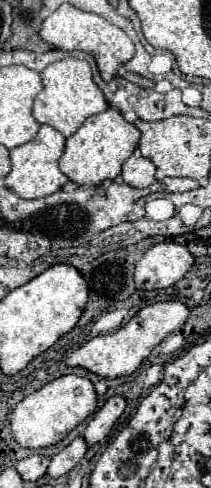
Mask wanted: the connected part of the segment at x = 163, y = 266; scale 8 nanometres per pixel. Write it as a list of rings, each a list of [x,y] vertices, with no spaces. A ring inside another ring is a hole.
[[[174,241],[158,243],[150,247],[142,259],[136,263],[134,281],[136,289],[166,289],[180,281],[192,269],[194,257],[190,251]]]

